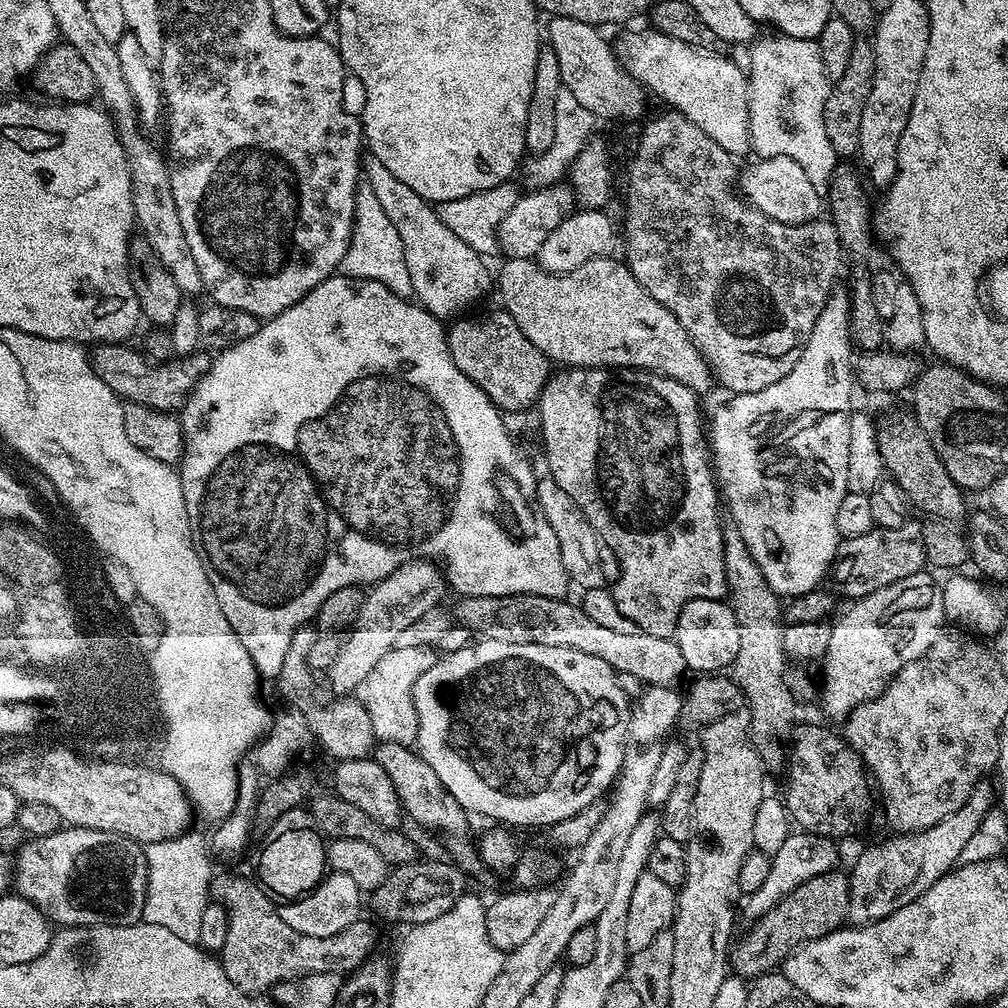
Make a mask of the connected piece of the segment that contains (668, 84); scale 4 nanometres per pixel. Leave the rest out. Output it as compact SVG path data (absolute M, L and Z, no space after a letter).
M647 30L640 36L640 52L626 64L633 80L649 93L661 96L669 109L681 112L698 130L706 130L722 150L733 154L748 152L752 143L748 121L748 78L743 67L739 68L724 56L715 56L696 44L678 42L658 30Z

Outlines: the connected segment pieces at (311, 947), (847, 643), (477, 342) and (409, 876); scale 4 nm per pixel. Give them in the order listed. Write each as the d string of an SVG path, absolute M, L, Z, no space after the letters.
M216 874L212 877L210 889L211 899L228 912L226 940L218 951L218 959L230 982L234 982L234 986L238 986L243 992L264 994L280 981L295 981L304 975L323 972L351 974L375 953L372 951L376 948L376 928L366 918L354 921L346 926L346 930L338 930L338 934L330 934L330 938L310 938L310 934L298 934L298 930L293 930L288 923L282 922L279 907L274 903L273 897L255 879L252 880L247 880L244 876Z
M925 570L918 574L910 574L910 578L902 578L902 582L894 582L882 590L869 596L859 597L856 604L840 621L832 624L830 646L822 661L824 667L824 685L820 688L820 704L828 716L837 722L843 721L853 708L873 700L884 692L886 685L906 666L906 662L914 662L930 646L934 646L934 638L938 638L945 627L946 619L943 612L943 590L931 571Z
M497 310L485 316L472 315L451 321L447 329L448 349L454 366L458 366L458 370L466 374L474 386L481 388L501 413L520 412L531 404L533 407L548 384L548 357L534 346L534 342L530 342L530 338L526 338L526 334L522 334L509 312Z
M417 859L410 864L395 865L389 871L388 877L381 882L370 894L372 908L384 920L392 924L411 926L424 922L433 922L445 914L460 896L466 892L464 887L465 873L455 864L440 860Z

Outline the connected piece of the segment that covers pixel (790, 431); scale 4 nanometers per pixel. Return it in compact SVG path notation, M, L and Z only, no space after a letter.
M837 286L832 289L832 295L826 298L826 306L822 306L822 314L818 314L818 322L814 322L814 330L810 330L810 338L802 350L801 357L795 363L784 378L774 382L757 393L742 393L733 395L712 416L712 432L710 428L710 450L714 455L714 470L722 485L722 496L726 501L726 508L732 511L731 523L742 534L742 542L746 544L754 562L758 562L758 570L762 570L762 578L776 591L781 598L793 598L805 595L821 587L820 579L829 575L832 561L836 558L836 549L842 543L842 537L838 534L836 519L838 518L838 502L842 502L845 489L848 488L848 463L850 462L850 450L845 443L844 431L850 426L852 413L853 381L850 379L850 341L848 338L848 289Z

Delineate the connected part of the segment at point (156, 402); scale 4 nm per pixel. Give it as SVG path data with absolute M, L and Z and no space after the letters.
M127 343L102 344L91 353L92 368L114 390L121 401L150 406L159 412L175 413L187 400L201 376L208 373L210 356L207 351L197 350L190 356L173 358L167 364L151 363L143 351L127 348Z

